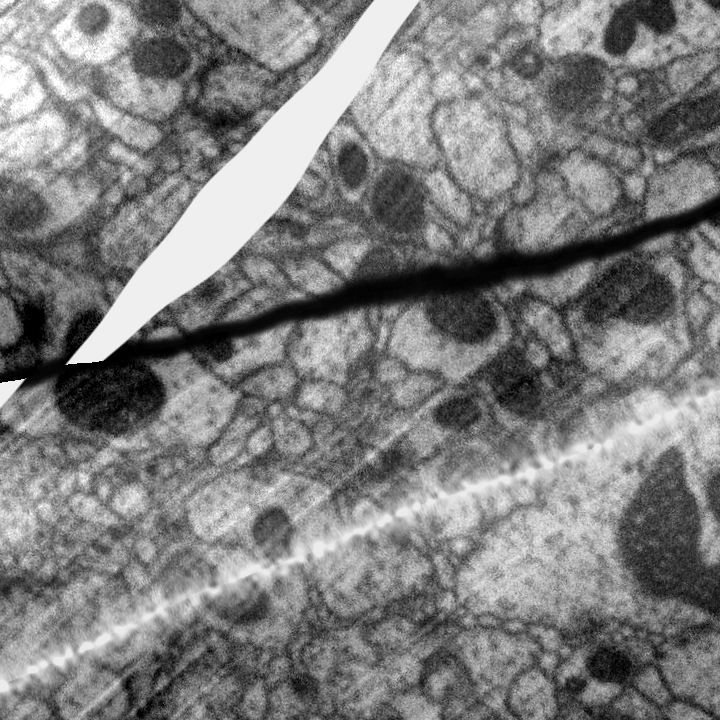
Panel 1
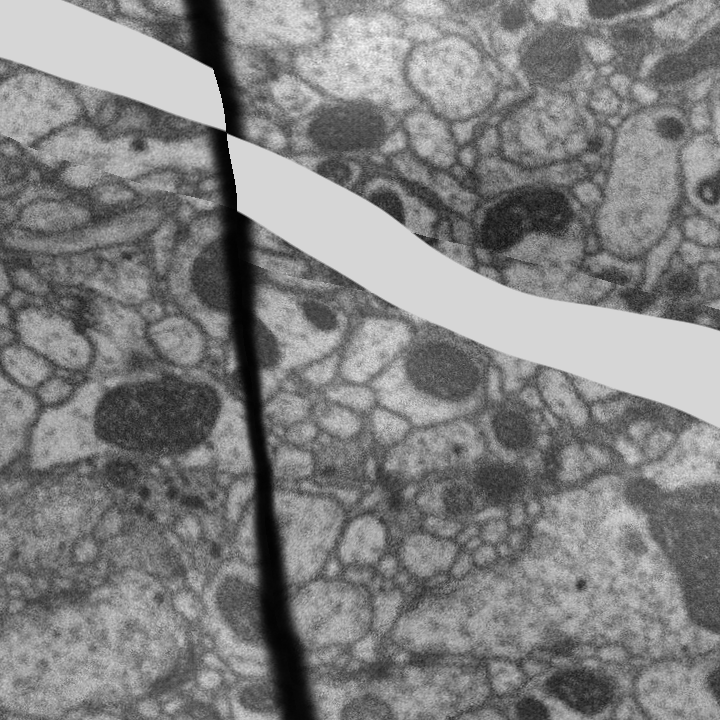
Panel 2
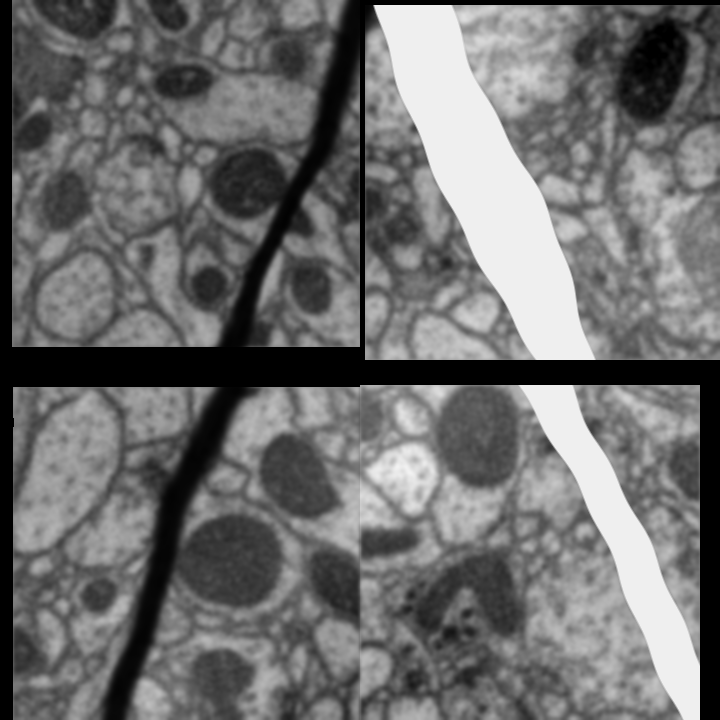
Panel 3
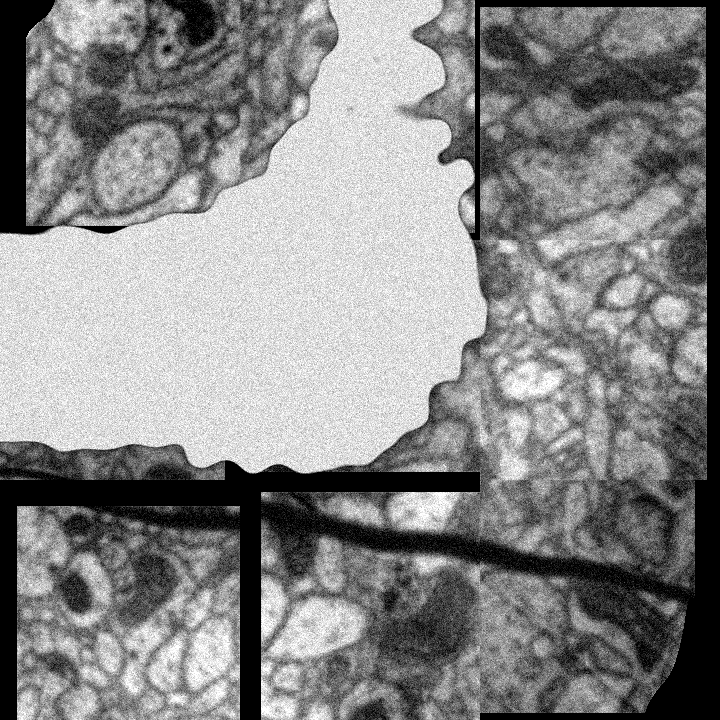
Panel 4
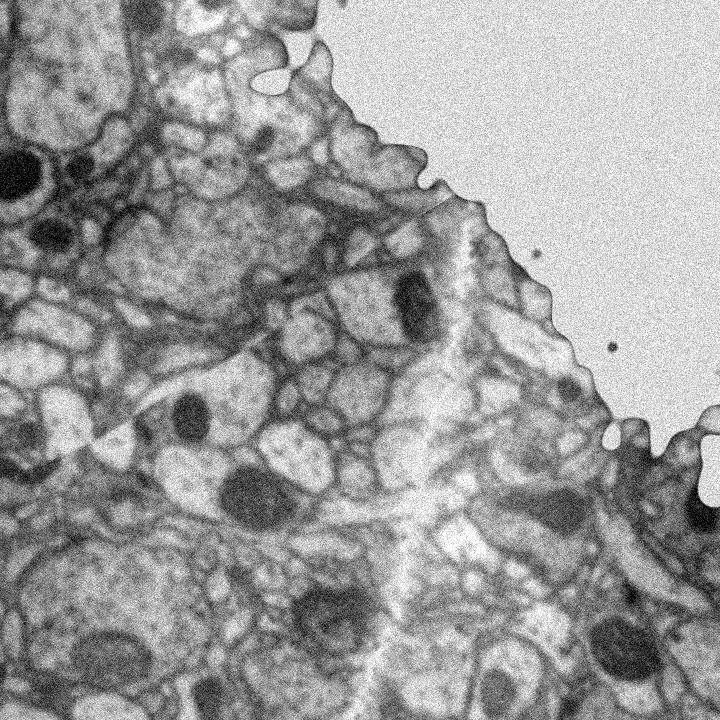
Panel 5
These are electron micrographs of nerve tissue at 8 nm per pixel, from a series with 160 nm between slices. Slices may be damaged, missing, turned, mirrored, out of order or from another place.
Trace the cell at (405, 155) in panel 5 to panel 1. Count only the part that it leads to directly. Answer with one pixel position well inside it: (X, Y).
(393, 103)

